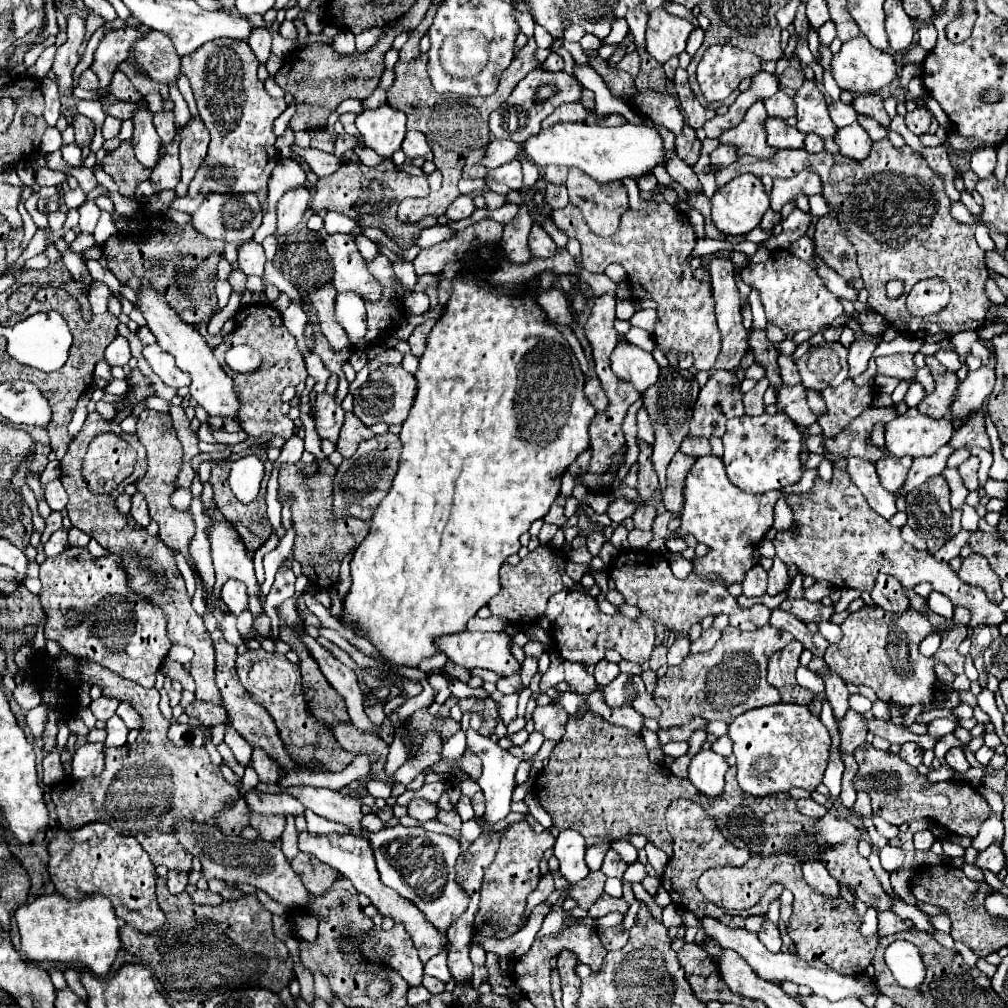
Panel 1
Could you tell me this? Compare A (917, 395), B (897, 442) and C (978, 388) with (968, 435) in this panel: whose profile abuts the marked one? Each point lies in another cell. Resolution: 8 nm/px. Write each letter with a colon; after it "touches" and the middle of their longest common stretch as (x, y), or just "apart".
A: apart
B: touches (952, 434)
C: touches (971, 417)

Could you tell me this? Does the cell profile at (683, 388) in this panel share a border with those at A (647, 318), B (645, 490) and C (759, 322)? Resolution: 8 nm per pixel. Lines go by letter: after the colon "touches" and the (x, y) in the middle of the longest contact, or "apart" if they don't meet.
A: apart
B: touches (653, 467)
C: apart

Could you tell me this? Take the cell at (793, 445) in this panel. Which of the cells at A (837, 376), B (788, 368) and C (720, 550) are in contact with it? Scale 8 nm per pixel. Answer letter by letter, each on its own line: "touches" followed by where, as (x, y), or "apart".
A: apart
B: apart
C: touches (741, 488)

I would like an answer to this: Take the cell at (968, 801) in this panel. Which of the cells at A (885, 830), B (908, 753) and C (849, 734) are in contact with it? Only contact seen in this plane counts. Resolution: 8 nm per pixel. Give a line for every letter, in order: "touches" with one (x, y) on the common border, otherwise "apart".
A: touches (885, 820)
B: touches (905, 761)
C: touches (858, 746)

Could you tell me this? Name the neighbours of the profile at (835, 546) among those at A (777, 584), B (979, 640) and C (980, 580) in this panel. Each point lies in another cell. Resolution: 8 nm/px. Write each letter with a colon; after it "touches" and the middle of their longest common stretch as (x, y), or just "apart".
A: touches (781, 559)
B: touches (985, 624)
C: touches (976, 586)

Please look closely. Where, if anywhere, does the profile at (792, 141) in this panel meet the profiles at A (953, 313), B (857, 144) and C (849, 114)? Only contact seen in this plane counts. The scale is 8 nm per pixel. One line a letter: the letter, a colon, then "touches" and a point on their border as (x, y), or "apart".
A: touches (789, 148)
B: apart
C: apart

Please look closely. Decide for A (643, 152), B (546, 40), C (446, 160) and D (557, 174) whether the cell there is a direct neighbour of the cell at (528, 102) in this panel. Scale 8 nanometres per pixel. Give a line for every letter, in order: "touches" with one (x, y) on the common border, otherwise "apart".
A: touches (530, 136)
B: apart
C: touches (505, 100)
D: apart

